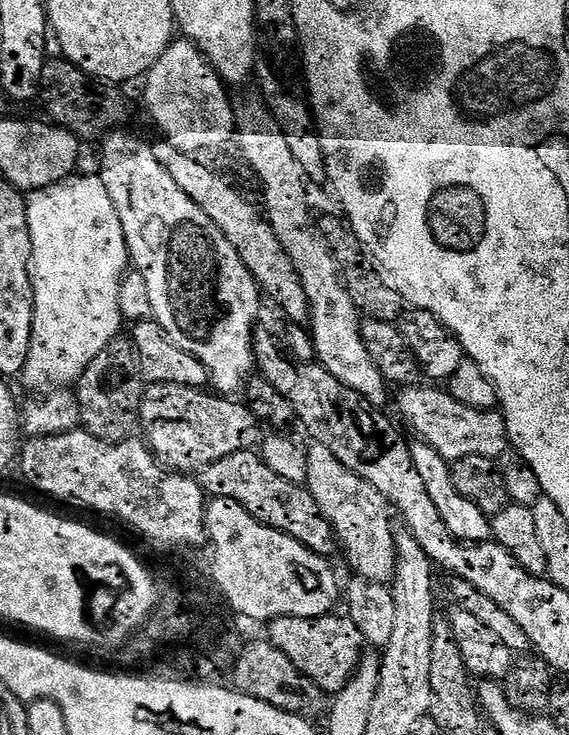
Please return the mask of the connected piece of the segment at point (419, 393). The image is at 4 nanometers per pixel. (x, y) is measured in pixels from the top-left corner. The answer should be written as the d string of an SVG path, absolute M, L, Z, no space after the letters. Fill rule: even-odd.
M412 382L401 387L396 396L396 404L400 407L400 416L417 432L419 439L425 444L434 446L443 456L478 455L499 461L501 454L509 451L508 431L504 421L504 413L487 408L471 408L456 401L448 390L440 386L423 388L420 382Z

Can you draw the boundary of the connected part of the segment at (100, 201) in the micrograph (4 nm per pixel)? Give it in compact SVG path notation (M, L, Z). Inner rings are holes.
M73 174L67 176L62 182L51 184L45 188L38 189L27 197L28 202L28 225L30 226L30 238L32 239L32 263L30 271L32 274L32 337L30 338L30 350L24 363L22 381L28 388L42 388L41 390L63 389L72 386L80 379L80 375L110 346L110 342L121 335L120 324L125 323L123 314L120 312L120 287L124 277L130 268L130 257L128 255L128 243L126 234L123 233L122 220L119 218L118 210L115 208L113 198L106 190L106 186L100 180L99 175L80 176Z

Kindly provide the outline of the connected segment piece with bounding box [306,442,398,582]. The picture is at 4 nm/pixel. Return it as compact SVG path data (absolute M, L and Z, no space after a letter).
M312 442L307 445L309 472L306 486L312 492L312 497L318 502L322 514L332 524L332 531L342 545L342 552L348 555L348 564L353 568L357 577L367 580L388 582L396 575L398 535L392 529L393 509L388 500L368 480L364 480L358 473L354 473L343 462L335 448L327 442Z

